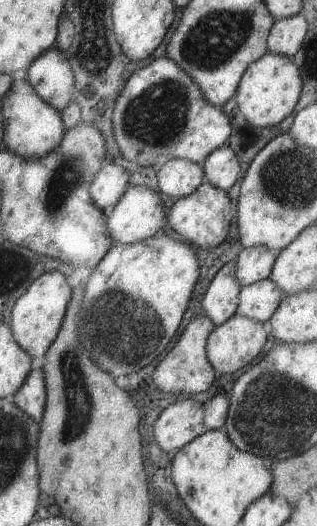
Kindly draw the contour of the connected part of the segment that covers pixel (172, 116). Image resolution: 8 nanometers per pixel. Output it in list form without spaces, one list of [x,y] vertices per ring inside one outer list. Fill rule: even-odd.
[[[170,58],[156,59],[130,75],[115,99],[111,126],[120,153],[133,164],[159,168],[172,158],[186,158],[201,164],[206,156],[223,145],[231,134],[230,120],[218,106],[212,105],[196,82]]]

